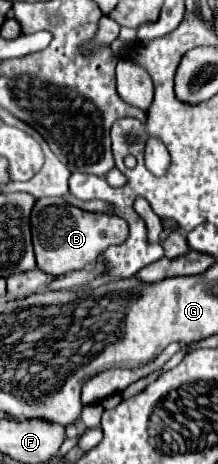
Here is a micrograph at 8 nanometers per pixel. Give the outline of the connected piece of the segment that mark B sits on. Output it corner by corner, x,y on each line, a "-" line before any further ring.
45,197
33,207
31,233
37,267
59,277
93,265
109,245
119,245
129,237
129,225
125,225
123,217
113,217
111,213
89,213
79,207
71,207
63,197

